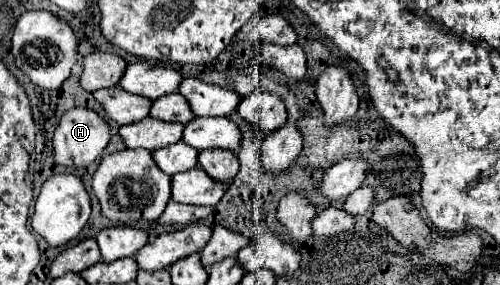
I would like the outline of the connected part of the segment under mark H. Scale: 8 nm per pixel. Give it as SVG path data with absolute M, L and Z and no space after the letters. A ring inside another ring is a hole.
M74 107L62 115L60 125L54 133L56 163L64 167L86 167L102 155L108 141L110 141L110 125L94 109Z

